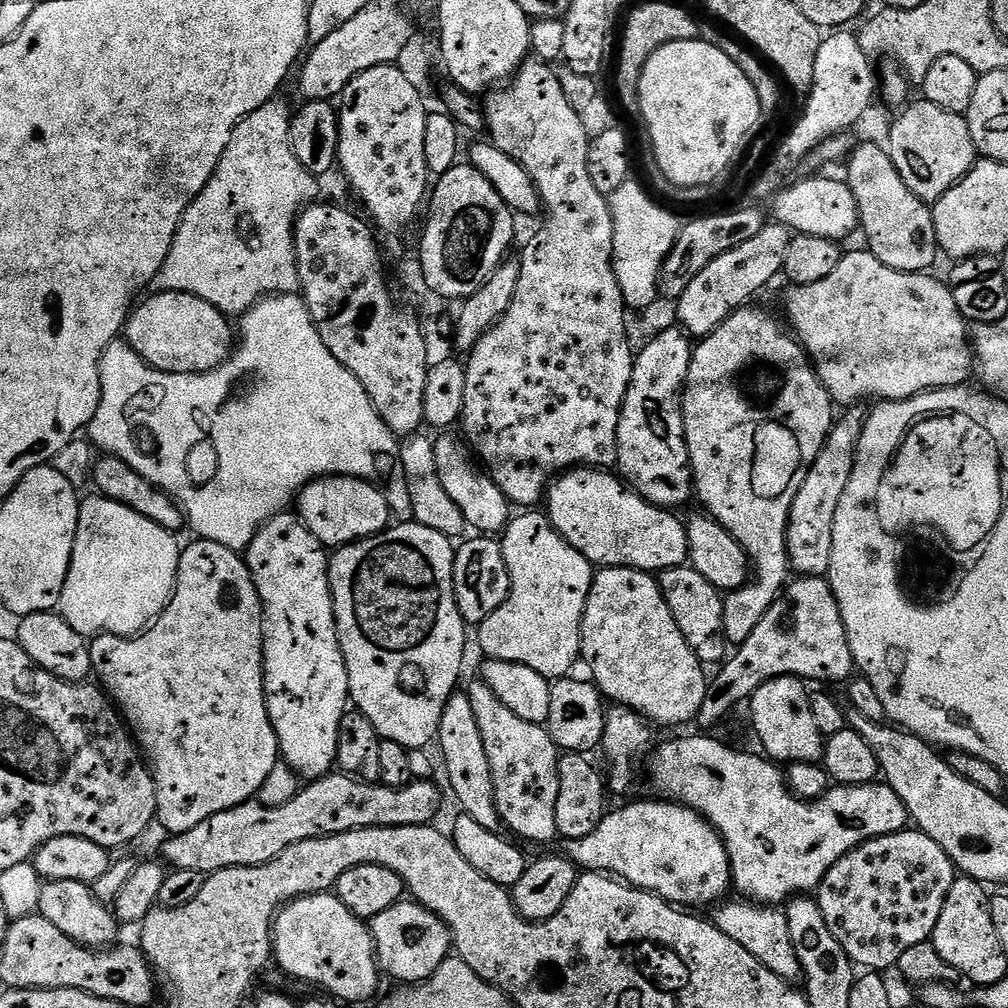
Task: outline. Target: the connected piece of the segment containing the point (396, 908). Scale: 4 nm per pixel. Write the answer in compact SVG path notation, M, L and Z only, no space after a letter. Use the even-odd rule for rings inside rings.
M411 898L382 910L370 921L372 941L376 947L376 962L385 977L393 976L401 985L415 986L428 980L453 951L452 935L448 925L430 910Z

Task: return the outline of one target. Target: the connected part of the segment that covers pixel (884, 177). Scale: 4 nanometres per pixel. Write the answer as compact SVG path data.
M857 143L846 167L846 182L854 194L854 202L858 202L859 231L868 239L867 251L872 252L878 262L899 272L927 273L938 257L932 209L902 182L902 174L898 174L898 166L894 166L887 147L883 143Z

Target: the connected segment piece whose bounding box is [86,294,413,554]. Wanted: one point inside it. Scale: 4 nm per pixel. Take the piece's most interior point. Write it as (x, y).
(281, 411)

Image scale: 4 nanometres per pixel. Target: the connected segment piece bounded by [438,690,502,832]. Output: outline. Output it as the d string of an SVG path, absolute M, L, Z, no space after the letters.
M467 691L453 692L452 697L446 702L442 710L439 744L448 784L452 787L457 802L460 803L459 811L474 818L478 826L486 826L486 830L491 832L500 832L502 821L496 805L494 778L490 774L490 758L486 758L486 745L483 744L482 734L478 731L478 722L474 719L474 709L470 706Z

